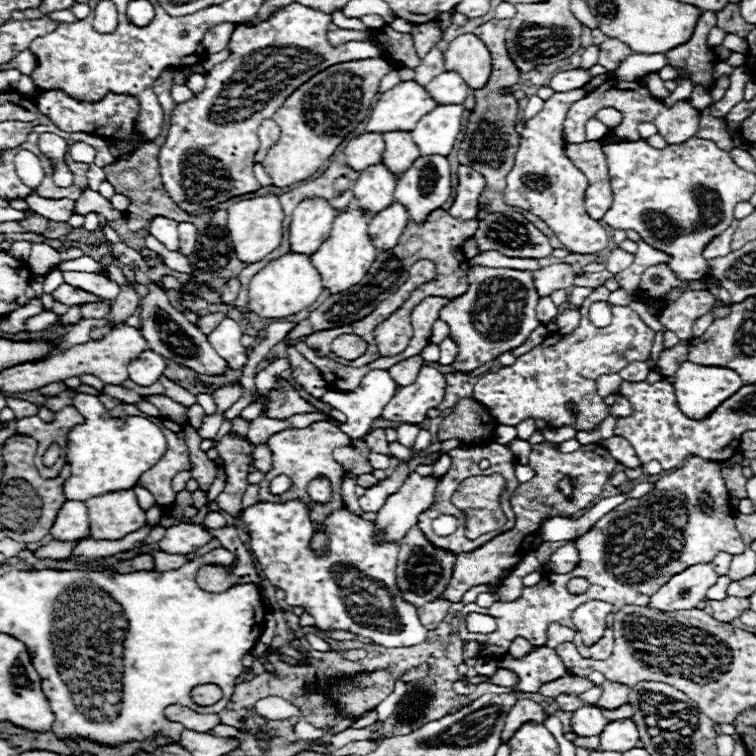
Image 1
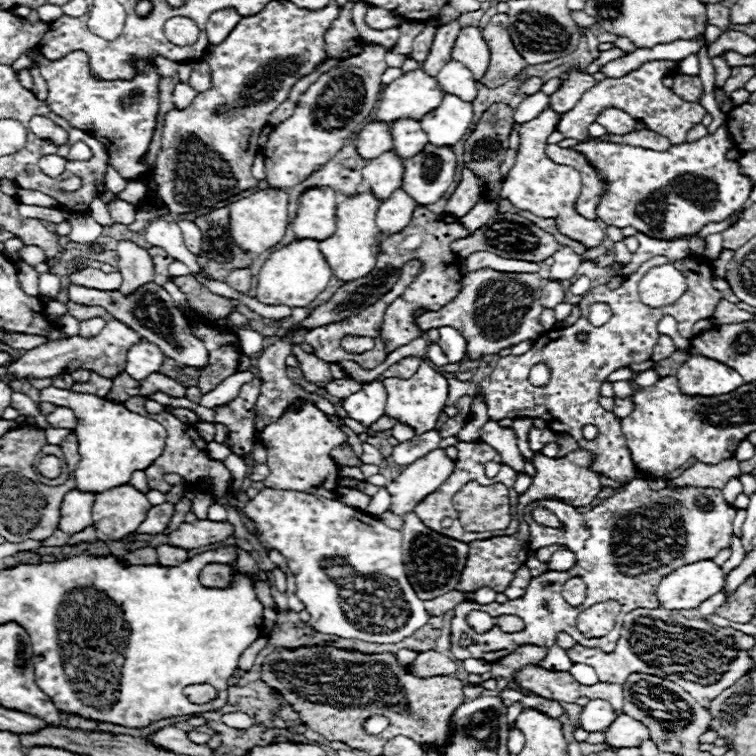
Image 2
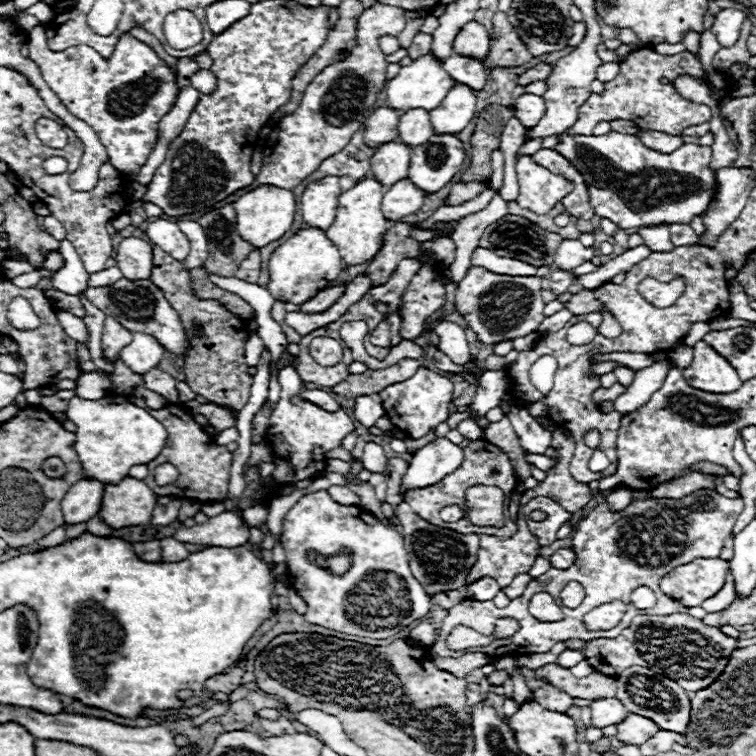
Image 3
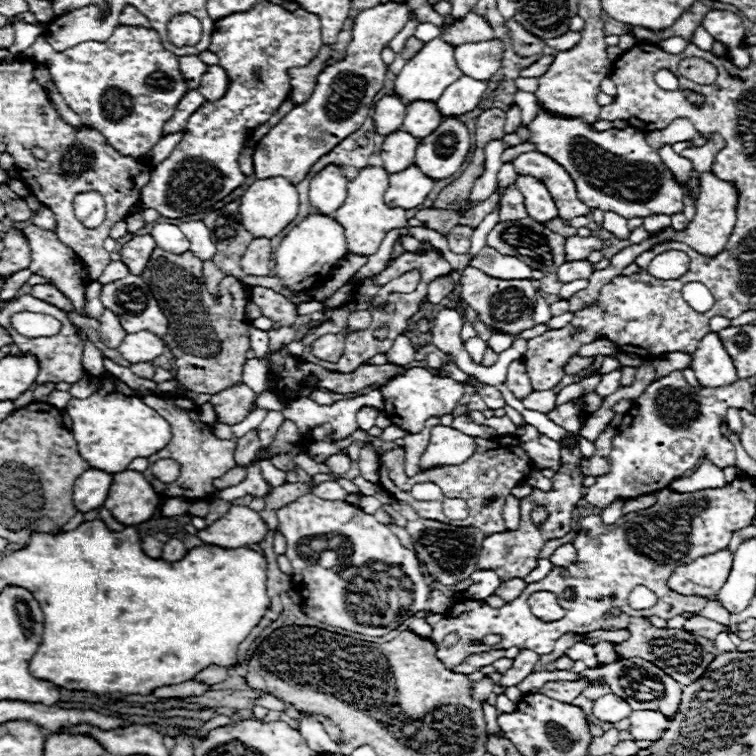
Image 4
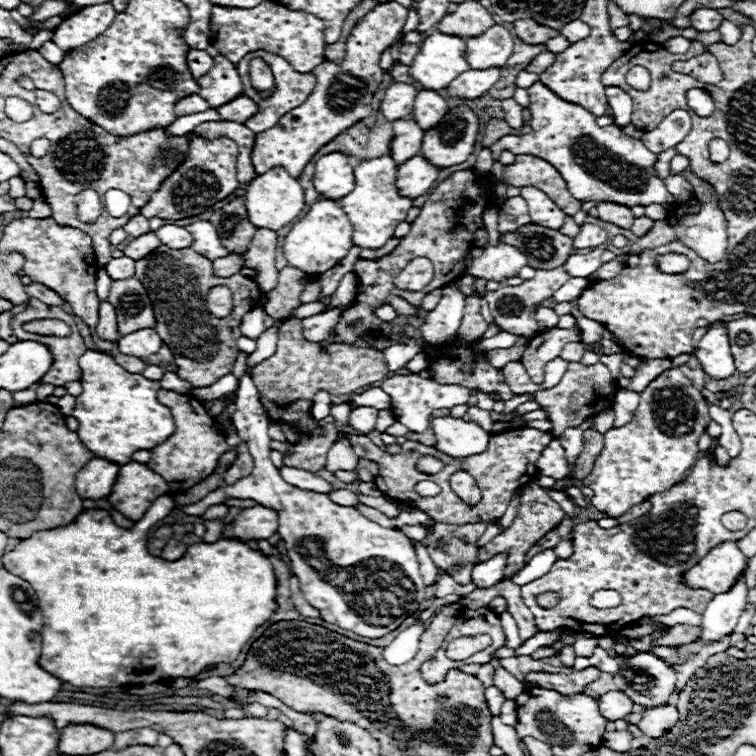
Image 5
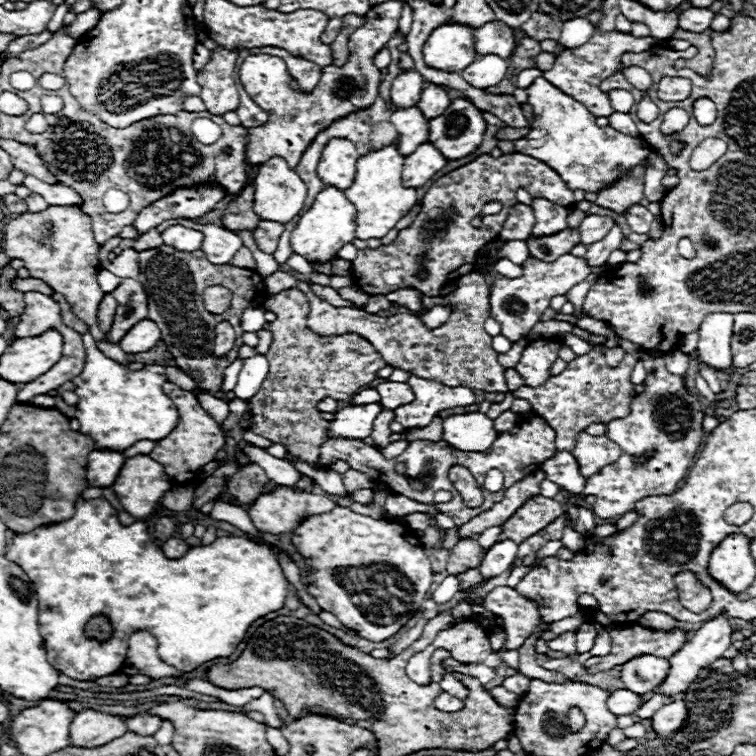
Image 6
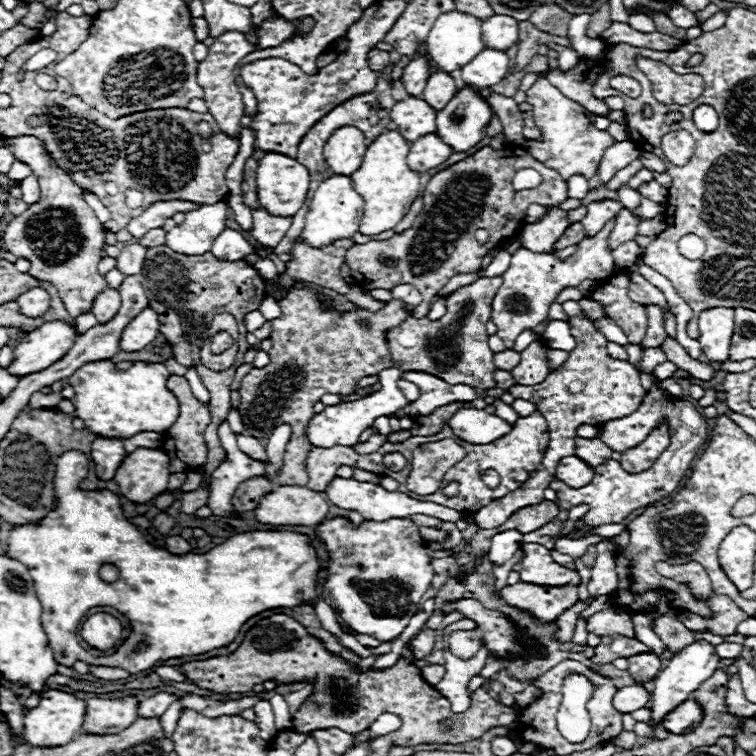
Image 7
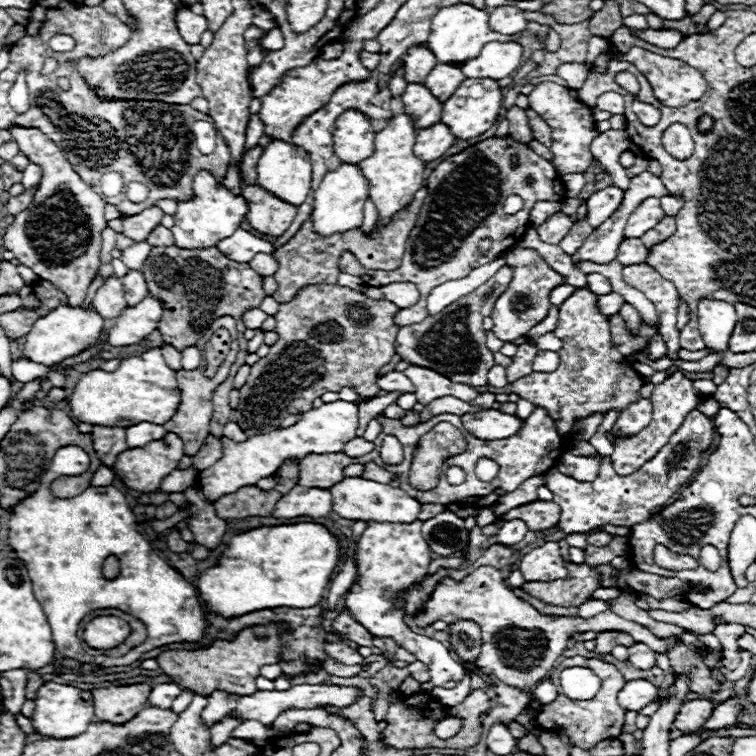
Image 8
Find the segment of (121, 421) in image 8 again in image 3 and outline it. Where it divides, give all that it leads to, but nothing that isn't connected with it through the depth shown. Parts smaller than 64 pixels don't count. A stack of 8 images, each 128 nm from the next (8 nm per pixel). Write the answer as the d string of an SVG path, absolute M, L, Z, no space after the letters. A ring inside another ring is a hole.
M58 310L58 318L60 318L60 324L64 326L64 332L66 332L72 340L88 346L88 328L86 328L86 324L84 324L82 318L78 318L78 316L74 316L74 314L66 312L66 310L64 310L64 312ZM74 396L68 402L66 416L76 424L76 452L84 466L86 478L104 484L120 482L128 476L130 466L148 464L166 446L168 432L144 408L130 402L128 396L104 396L100 400L84 400Z

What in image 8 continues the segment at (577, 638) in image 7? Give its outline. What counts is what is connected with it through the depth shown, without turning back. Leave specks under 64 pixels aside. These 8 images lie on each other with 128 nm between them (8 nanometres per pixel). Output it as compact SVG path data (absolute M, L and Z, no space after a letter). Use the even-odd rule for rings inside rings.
M600 599L587 600L582 606L579 606L578 615L582 618L590 618L607 609L609 609L609 601Z

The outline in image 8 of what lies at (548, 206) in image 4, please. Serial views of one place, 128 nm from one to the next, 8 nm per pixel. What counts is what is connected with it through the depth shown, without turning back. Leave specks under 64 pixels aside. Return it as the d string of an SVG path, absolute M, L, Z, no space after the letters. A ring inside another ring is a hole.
M558 212L554 216L550 216L542 226L538 226L538 236L548 242L548 244L560 244L560 240L564 240L564 236L570 232L570 228L574 226L574 222L570 220L568 214Z

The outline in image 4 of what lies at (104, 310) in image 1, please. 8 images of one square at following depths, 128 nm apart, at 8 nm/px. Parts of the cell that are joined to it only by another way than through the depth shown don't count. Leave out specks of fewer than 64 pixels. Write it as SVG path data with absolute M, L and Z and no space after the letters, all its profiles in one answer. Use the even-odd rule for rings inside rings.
M36 284L30 294L48 302L48 304L52 304L52 306L58 306L60 310L66 310L66 312L74 310L72 302L64 294L60 294L60 290L56 290L52 284Z

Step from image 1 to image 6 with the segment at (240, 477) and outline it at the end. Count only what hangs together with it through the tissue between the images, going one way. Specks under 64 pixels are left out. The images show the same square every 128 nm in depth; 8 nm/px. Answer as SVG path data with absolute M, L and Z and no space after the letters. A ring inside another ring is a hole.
M162 244L160 248L140 252L138 280L142 282L148 294L148 318L152 318L160 326L162 340L172 352L176 366L182 368L186 374L190 374L198 384L198 388L224 400L224 392L222 392L224 370L236 360L238 348L242 346L244 332L240 328L240 316L246 308L260 308L264 304L264 298L268 298L262 276L254 270L238 268L230 264L216 266L208 262L208 258L200 250L192 254L180 254L178 250L172 250L170 246ZM208 286L224 286L230 290L232 302L224 314L212 314L204 308L202 294L204 294L204 288ZM248 304L256 304L256 306L248 306ZM222 320L228 320L236 328L238 348L234 348L224 360L216 360L212 356L210 340L214 340L214 326Z

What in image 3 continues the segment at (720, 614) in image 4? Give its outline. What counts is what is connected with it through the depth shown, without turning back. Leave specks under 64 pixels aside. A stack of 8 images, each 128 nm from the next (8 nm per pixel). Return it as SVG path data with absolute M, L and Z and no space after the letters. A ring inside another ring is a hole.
M728 572L728 582L724 584L724 588L718 592L718 594L714 594L712 598L708 598L706 602L704 602L704 610L706 612L722 612L722 610L726 610L730 604L734 602L734 582L732 582L732 574Z

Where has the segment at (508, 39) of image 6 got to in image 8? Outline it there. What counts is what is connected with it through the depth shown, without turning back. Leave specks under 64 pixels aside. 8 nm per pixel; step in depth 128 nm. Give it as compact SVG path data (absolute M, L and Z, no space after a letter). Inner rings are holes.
M498 6L490 14L490 26L500 34L510 36L526 30L526 18L524 12L516 6Z

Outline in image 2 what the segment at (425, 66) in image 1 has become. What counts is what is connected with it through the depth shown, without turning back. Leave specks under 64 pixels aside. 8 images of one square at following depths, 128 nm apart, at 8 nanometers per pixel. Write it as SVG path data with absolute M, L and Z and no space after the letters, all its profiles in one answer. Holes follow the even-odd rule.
M458 18L448 22L448 24L442 24L438 26L436 30L436 36L434 36L434 42L432 42L432 48L430 48L430 54L426 58L426 62L422 64L422 68L428 72L428 74L438 74L440 68L444 64L448 64L450 60L450 52L454 48L454 42L458 38L458 32L460 32L460 24L458 24Z

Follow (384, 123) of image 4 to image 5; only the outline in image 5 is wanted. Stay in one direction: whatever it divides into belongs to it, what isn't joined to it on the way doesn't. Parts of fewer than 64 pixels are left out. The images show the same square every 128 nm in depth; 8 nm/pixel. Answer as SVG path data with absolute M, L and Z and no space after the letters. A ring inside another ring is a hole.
M392 82L386 90L386 98L380 104L380 112L388 120L396 118L406 118L412 114L414 108L414 98L418 90L412 84L406 82Z

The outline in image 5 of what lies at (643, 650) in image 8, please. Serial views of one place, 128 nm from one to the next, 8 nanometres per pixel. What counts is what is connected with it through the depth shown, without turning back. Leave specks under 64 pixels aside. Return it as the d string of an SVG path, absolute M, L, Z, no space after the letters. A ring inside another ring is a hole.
M640 652L620 662L618 672L614 674L614 684L636 704L660 706L668 704L676 684L676 672L662 658L658 660L658 656L652 652Z

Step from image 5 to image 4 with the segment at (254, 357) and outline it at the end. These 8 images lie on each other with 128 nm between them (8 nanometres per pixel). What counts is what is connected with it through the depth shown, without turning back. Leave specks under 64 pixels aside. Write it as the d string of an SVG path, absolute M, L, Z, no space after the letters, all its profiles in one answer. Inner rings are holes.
M270 352L266 354L266 358L258 360L258 358L250 358L244 364L242 370L242 382L246 386L250 386L256 394L266 390L266 374L268 374L268 362L270 362Z

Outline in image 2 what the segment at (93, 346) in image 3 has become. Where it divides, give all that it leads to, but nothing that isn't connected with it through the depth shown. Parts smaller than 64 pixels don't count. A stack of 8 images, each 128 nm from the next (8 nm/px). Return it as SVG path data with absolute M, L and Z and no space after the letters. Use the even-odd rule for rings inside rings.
M92 318L92 320L84 320L80 322L80 336L84 338L94 338L102 328L104 328L104 318Z

